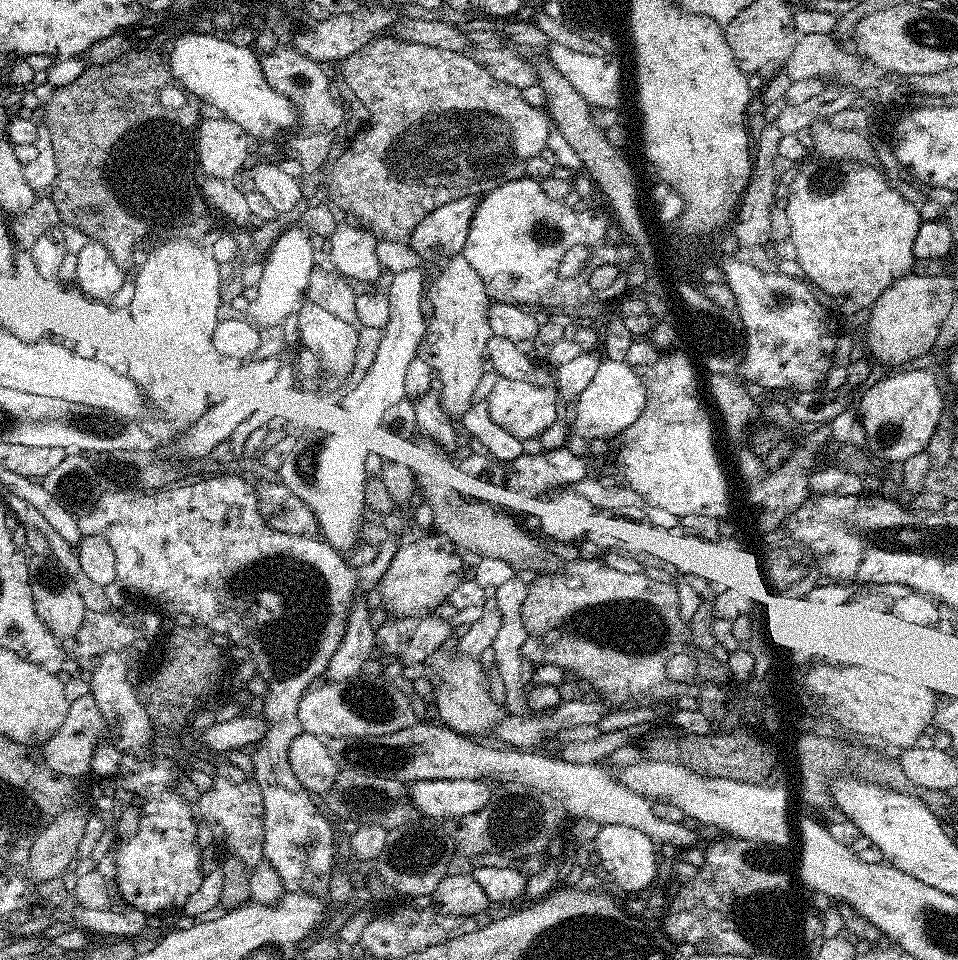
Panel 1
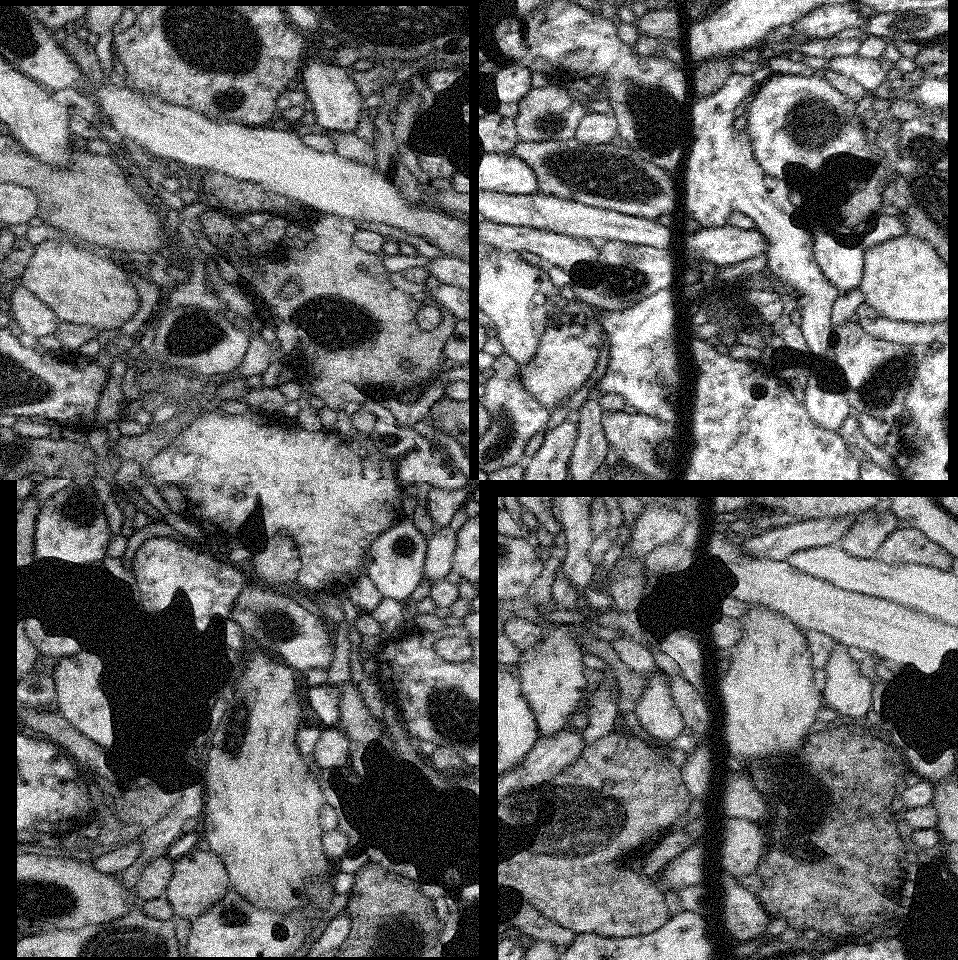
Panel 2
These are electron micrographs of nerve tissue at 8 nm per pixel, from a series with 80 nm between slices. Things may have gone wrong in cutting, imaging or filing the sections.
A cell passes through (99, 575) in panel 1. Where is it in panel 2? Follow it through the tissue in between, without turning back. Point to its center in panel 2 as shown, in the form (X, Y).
(713, 173)

